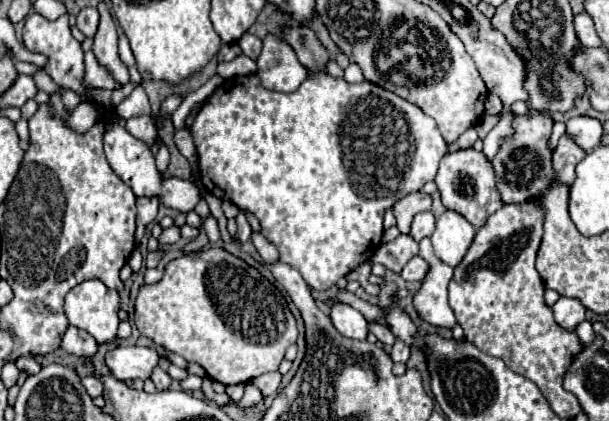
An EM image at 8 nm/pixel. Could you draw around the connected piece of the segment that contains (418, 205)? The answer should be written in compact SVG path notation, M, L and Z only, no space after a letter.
M416 191L416 193L410 193L404 199L400 199L392 209L394 209L394 217L398 221L400 233L408 233L412 217L420 211L432 209L432 197L424 191Z

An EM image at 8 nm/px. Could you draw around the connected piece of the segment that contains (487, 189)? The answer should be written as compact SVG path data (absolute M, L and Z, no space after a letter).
M462 149L456 153L444 155L440 161L440 167L438 167L436 185L442 193L444 207L466 217L476 229L480 229L488 221L488 217L502 207L502 199L500 199L500 193L496 189L496 181L494 181L492 163L480 151Z

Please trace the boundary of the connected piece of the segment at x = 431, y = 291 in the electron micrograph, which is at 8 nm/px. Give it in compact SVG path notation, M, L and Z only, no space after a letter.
M424 237L419 242L418 254L422 259L426 259L430 269L428 269L428 275L424 277L418 293L414 295L412 305L414 305L416 313L420 315L420 319L428 321L430 325L452 329L456 325L456 317L448 305L448 289L446 289L452 279L452 267L448 267L440 259L436 259L432 245L430 245L430 237Z

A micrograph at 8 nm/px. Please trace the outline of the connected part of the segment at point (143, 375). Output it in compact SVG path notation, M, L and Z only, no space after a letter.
M116 347L106 353L106 365L118 381L148 379L160 355L150 347Z

